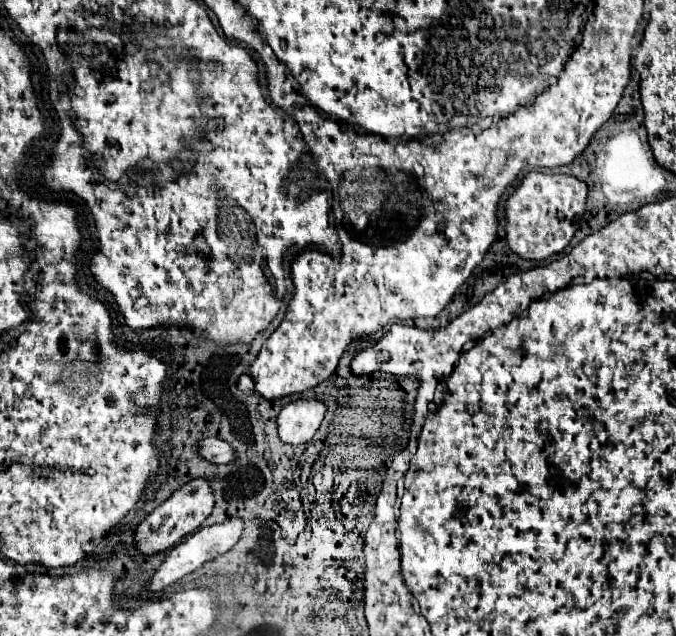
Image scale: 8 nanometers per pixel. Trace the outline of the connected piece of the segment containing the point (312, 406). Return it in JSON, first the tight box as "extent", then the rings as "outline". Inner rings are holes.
{"extent":[278,399,326,443],"outline":[[[296,399],[278,415],[278,433],[284,443],[304,443],[304,435],[316,433],[326,415],[326,405],[318,399]]]}

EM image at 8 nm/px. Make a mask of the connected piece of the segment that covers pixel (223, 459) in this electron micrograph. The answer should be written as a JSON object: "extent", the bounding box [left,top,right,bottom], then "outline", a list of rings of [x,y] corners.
{"extent":[200,437,236,463],"outline":[[[210,437],[200,445],[200,455],[210,463],[234,463],[236,461],[234,451],[236,449],[230,443],[216,437]]]}

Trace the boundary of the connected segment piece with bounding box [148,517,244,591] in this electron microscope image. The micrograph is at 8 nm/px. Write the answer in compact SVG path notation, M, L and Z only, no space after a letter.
M230 517L230 519L226 519L224 523L198 529L196 533L192 533L190 537L186 537L184 541L180 541L180 543L168 553L168 557L164 559L164 563L160 565L160 569L154 573L154 577L152 577L150 585L148 585L148 589L150 589L150 591L160 591L160 589L164 589L164 587L176 583L176 581L178 581L180 577L184 577L186 573L196 571L196 569L202 567L206 561L210 561L210 559L214 559L214 557L226 553L228 549L232 549L232 547L238 543L238 539L242 537L242 531L244 531L244 519L240 519L240 517Z

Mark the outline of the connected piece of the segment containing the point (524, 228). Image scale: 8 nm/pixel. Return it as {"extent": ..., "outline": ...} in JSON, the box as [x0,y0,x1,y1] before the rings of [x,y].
{"extent":[506,173,588,259],"outline":[[[528,173],[506,201],[506,241],[514,253],[524,259],[546,259],[560,253],[574,237],[576,221],[586,211],[588,185],[570,175]]]}

